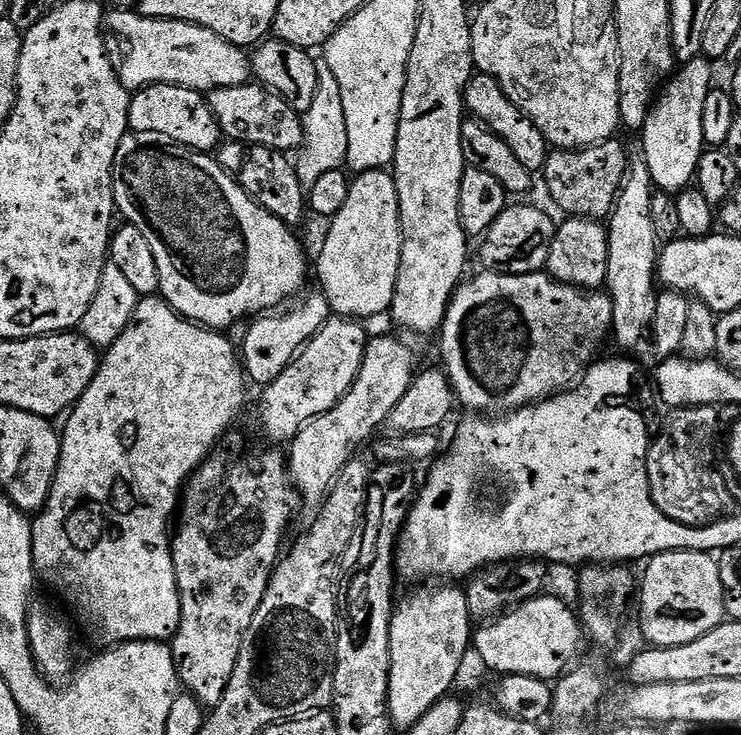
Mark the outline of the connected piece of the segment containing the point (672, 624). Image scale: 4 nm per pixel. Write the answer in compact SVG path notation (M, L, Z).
M691 548L660 552L644 566L644 577L638 580L640 632L651 647L686 646L686 642L694 642L694 638L702 638L725 623L720 561L713 553L693 552Z

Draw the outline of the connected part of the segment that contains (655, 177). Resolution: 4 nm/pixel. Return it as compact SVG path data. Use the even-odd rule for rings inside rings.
M704 56L685 61L661 89L660 95L653 103L652 112L647 116L647 120L640 130L644 144L642 156L647 162L653 185L659 191L662 189L672 192L671 194L678 194L689 187L696 177L698 162L703 156L706 146L702 134L702 111L714 84L712 68L714 68L713 63Z

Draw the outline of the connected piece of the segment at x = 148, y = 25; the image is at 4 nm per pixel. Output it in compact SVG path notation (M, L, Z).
M112 10L106 16L106 28L116 39L114 44L114 67L120 81L129 90L149 88L151 84L182 86L195 92L209 93L216 88L238 86L249 83L250 56L243 48L230 43L226 38L214 34L214 30L191 24L185 20L155 20L141 16L136 10Z

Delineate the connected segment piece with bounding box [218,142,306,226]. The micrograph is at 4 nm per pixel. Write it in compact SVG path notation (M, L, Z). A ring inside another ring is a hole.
M224 142L218 149L218 159L224 169L240 183L242 190L246 190L250 198L257 200L282 223L297 226L296 224L303 222L304 212L306 213L306 193L299 184L295 163L285 153L257 144Z

